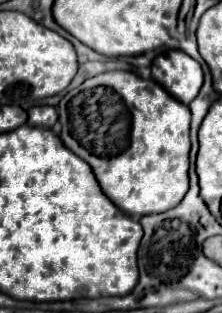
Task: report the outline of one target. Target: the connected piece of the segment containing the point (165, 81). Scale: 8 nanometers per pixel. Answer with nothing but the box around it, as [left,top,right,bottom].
[152,49,202,105]

